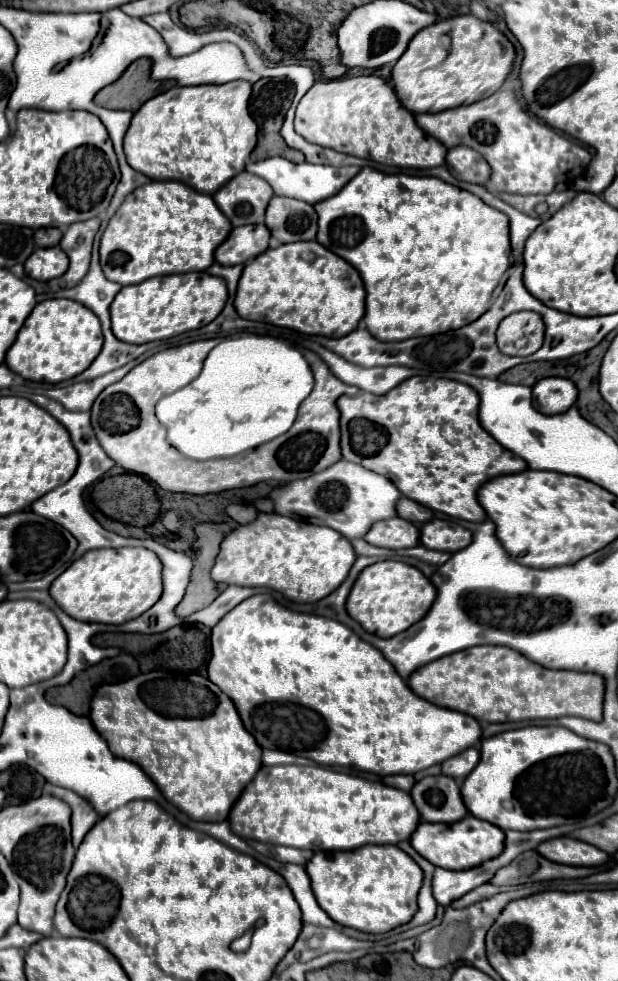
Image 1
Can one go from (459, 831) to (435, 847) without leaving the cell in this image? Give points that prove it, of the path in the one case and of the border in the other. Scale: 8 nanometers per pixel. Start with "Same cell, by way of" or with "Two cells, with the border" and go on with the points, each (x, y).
Same cell, by way of (448, 845)

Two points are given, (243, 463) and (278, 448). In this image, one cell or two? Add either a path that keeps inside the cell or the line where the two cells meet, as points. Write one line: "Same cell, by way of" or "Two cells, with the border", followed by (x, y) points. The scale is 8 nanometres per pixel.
Same cell, by way of (263, 462)

